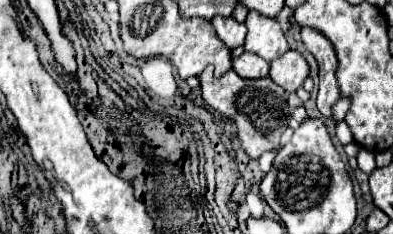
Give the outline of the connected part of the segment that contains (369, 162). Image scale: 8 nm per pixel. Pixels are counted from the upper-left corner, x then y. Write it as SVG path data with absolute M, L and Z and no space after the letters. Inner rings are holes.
M361 148L357 155L358 168L368 175L376 168L375 153Z

